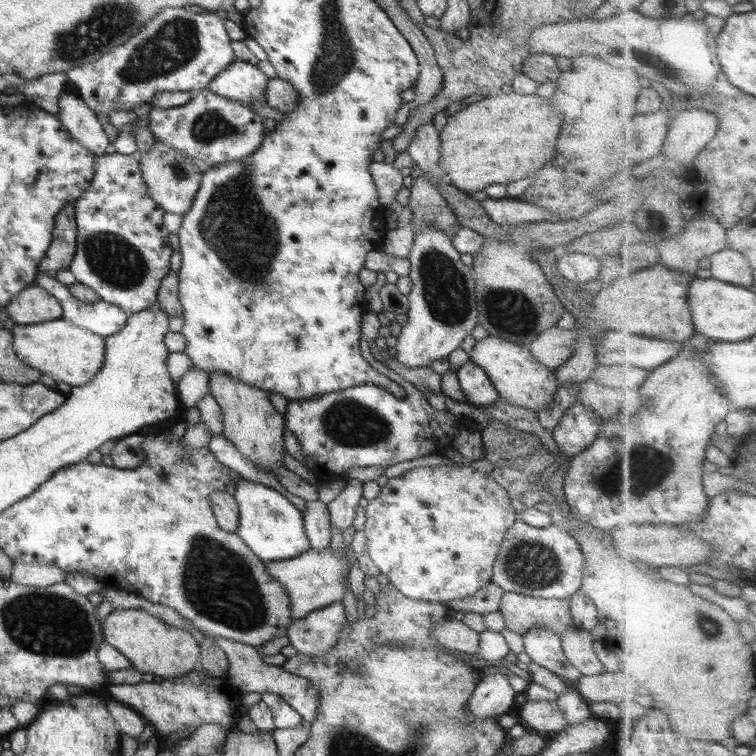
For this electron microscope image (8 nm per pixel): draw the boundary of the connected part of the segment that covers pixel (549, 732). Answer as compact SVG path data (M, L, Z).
M527 700L520 710L521 723L526 730L551 737L568 726L564 712L558 708L557 700Z

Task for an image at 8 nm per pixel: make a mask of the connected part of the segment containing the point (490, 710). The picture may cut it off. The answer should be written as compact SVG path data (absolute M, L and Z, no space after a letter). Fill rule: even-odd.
M494 673L482 678L466 702L466 713L474 717L499 717L506 714L517 692L510 685L508 675Z

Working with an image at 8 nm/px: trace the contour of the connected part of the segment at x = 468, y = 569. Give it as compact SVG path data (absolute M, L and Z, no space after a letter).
M449 461L445 465L437 465L430 467L418 467L408 470L400 477L388 479L388 483L382 488L378 497L369 501L368 506L364 508L366 511L366 554L374 562L379 573L386 575L389 582L394 585L404 596L413 598L414 600L424 600L430 602L438 602L443 605L450 600L462 600L468 596L474 596L479 588L490 583L493 577L494 562L498 557L498 549L500 543L504 541L506 532L519 521L519 514L513 508L510 493L505 490L501 484L498 484L490 475L476 471L470 464Z

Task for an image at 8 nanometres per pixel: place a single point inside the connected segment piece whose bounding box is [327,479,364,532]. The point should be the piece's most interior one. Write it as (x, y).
(342, 509)

